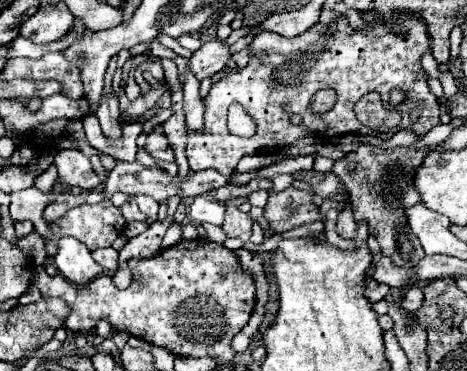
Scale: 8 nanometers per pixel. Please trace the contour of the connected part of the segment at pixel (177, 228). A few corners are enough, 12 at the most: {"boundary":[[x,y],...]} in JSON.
{"boundary":[[181,224],[169,226],[163,248],[173,246],[181,240]]}

